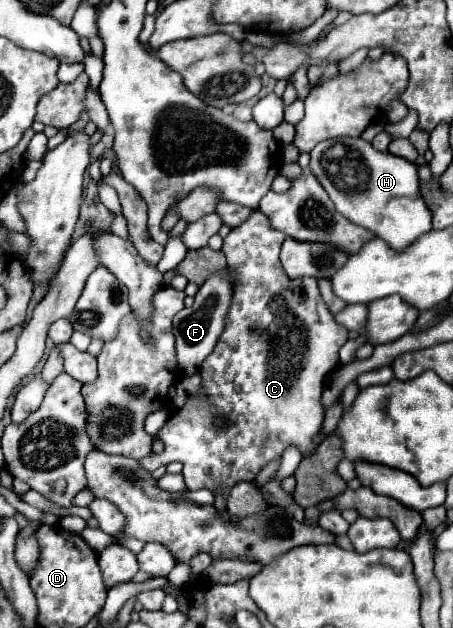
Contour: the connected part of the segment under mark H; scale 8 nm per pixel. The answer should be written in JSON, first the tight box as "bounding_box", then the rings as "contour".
{"bounding_box":[309,136,431,250],"contour":[[[341,136],[319,142],[311,150],[309,168],[345,218],[375,232],[391,248],[403,250],[431,230],[431,212],[419,194],[419,176],[413,162],[379,152],[363,138]]]}

